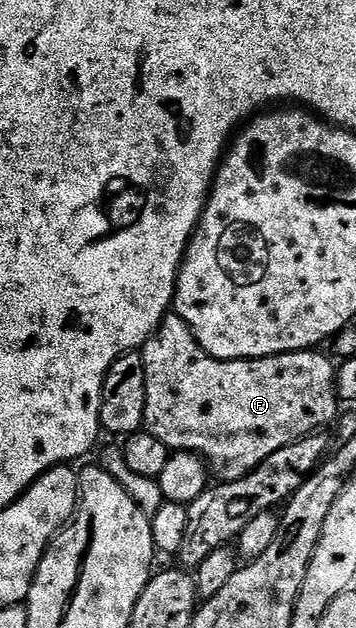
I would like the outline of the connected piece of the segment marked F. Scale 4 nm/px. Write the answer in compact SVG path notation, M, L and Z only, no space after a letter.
M169 314L164 317L156 333L145 342L142 349L144 369L146 370L146 410L144 411L143 431L153 435L158 442L164 443L172 452L193 452L196 456L201 457L209 473L217 481L227 482L246 478L246 474L250 474L259 464L266 462L266 458L270 458L270 454L290 446L294 441L301 440L303 436L310 436L314 432L327 429L327 424L335 418L336 404L338 405L336 394L337 365L331 364L322 353L323 351L320 350L309 350L306 352L287 352L257 360L219 360L206 350L202 350L202 346L194 338L187 322L180 316Z

